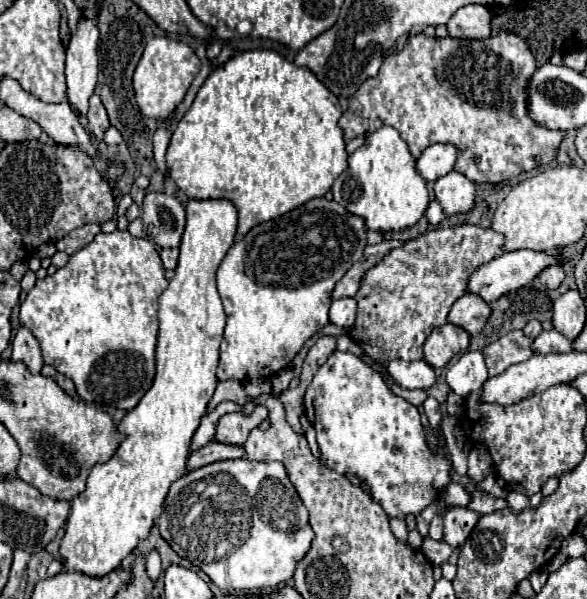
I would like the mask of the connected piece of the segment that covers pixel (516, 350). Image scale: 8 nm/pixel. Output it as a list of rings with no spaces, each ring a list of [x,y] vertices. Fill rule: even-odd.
[[[508,331],[508,335],[500,335],[500,339],[486,345],[482,355],[488,367],[488,377],[500,375],[500,371],[506,371],[510,365],[528,361],[534,355],[532,343],[534,339],[528,339],[522,331]]]

